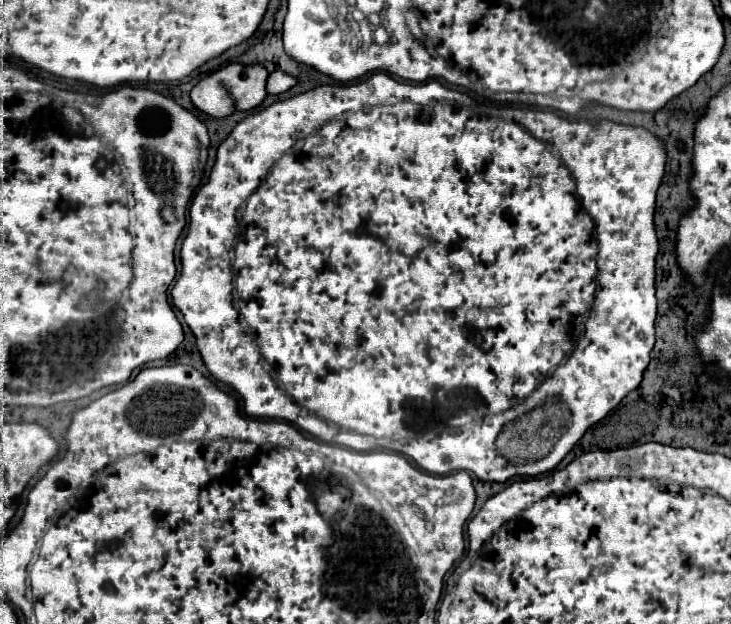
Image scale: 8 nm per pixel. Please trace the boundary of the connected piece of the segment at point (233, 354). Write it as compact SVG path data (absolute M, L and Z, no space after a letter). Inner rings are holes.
M379 72L367 78L365 82L347 86L317 86L315 90L309 90L305 94L275 102L273 106L257 114L251 114L243 122L239 122L235 130L227 136L227 140L219 146L211 178L195 194L189 208L189 230L181 248L183 268L179 280L171 290L171 296L173 304L183 312L185 322L193 330L197 338L197 348L209 372L219 382L233 386L233 390L241 396L245 412L249 416L285 420L323 442L339 444L351 450L369 452L383 448L383 450L403 452L413 456L417 466L431 474L449 474L457 470L467 470L487 482L505 482L513 476L537 476L553 470L593 424L603 420L631 390L639 386L643 370L649 364L649 352L655 346L657 236L655 236L653 212L655 212L655 194L665 172L663 144L659 144L659 140L645 128L621 126L613 122L601 122L593 126L583 120L573 122L561 118L555 112L521 110L521 108L495 110L495 116L491 116L485 114L489 112L485 106L483 112L479 108L473 108L470 105L473 100L475 99L466 94L441 86L439 82L405 84L393 80L389 74ZM317 122L327 122L327 124L323 124L319 130L307 126ZM239 312L247 322L247 326L253 330L255 342L241 326ZM576 325L585 325L585 334L582 334L584 330L579 331ZM477 336L481 336L479 344L473 346L469 354L465 354L463 352L465 346L471 344L471 338L477 340ZM263 360L277 370L279 382L263 366ZM535 392L539 392L539 396L561 396L561 400L573 412L571 426L567 428L563 438L555 442L555 448L547 456L523 466L511 464L497 452L495 438L505 422L511 422L519 418L523 412L533 410L533 406L517 406L517 402L527 400L527 396L535 396ZM409 416L415 416L415 424L409 422ZM439 424L451 424L451 428L443 428L443 432L437 434L435 428L439 428Z

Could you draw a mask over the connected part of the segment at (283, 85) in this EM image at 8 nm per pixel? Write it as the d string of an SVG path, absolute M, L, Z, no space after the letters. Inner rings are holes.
M271 72L267 78L267 94L281 94L287 92L291 86L295 86L297 80L285 72Z

